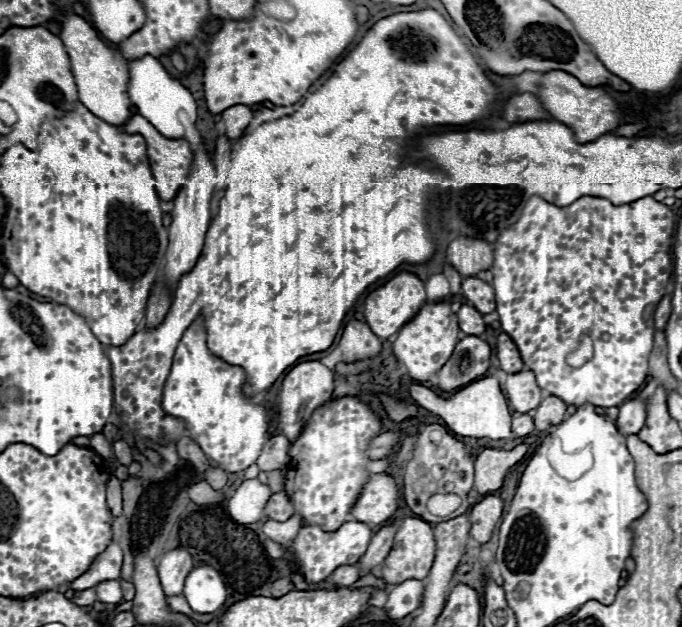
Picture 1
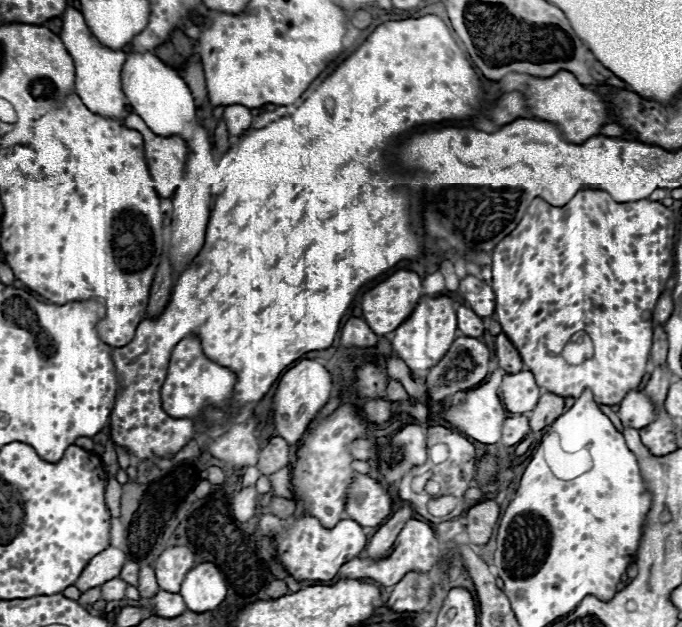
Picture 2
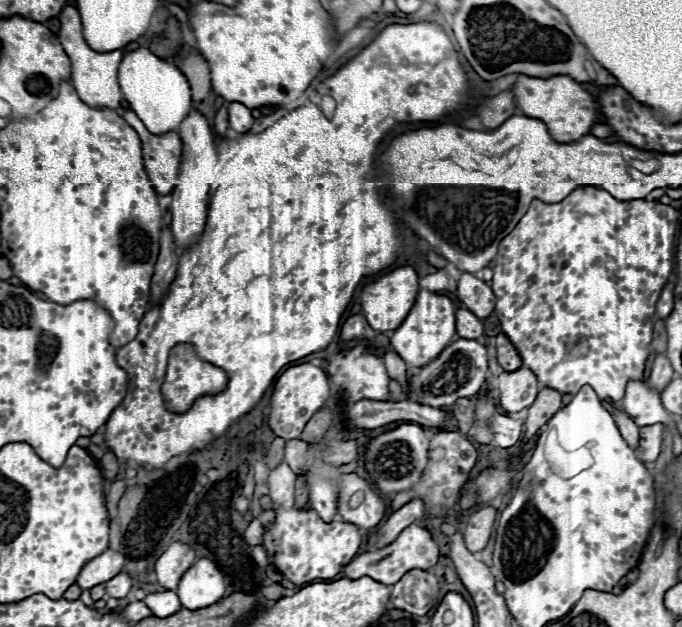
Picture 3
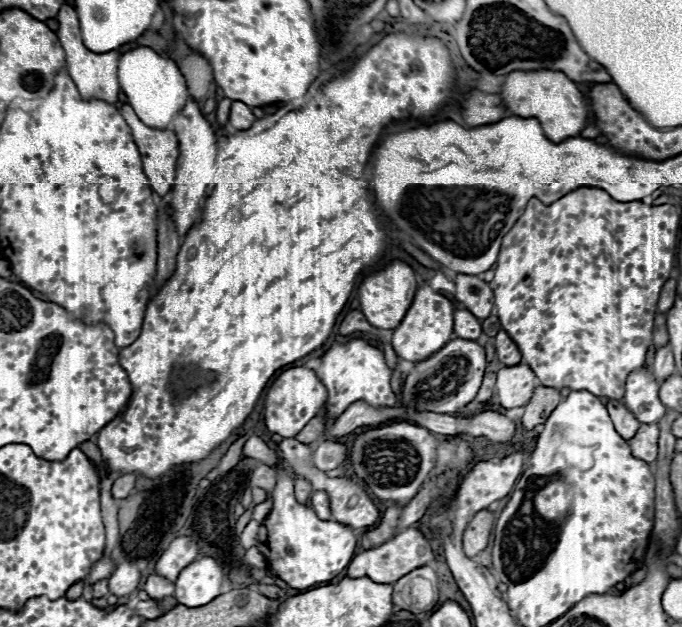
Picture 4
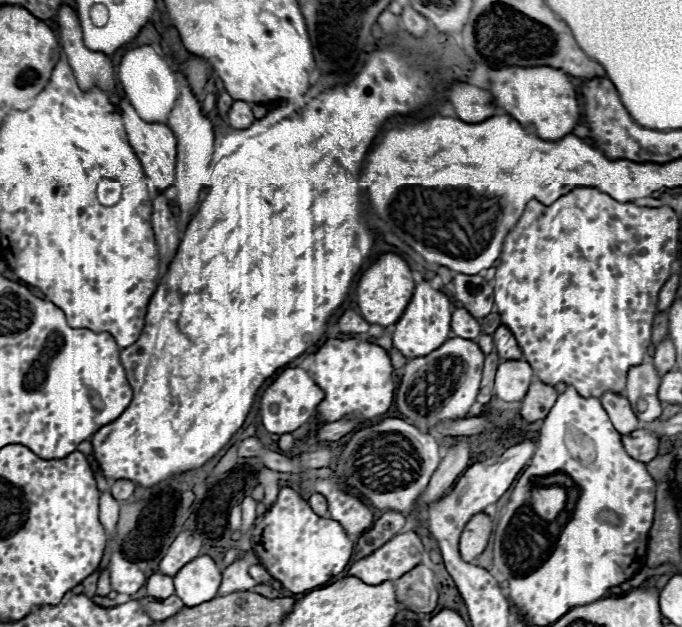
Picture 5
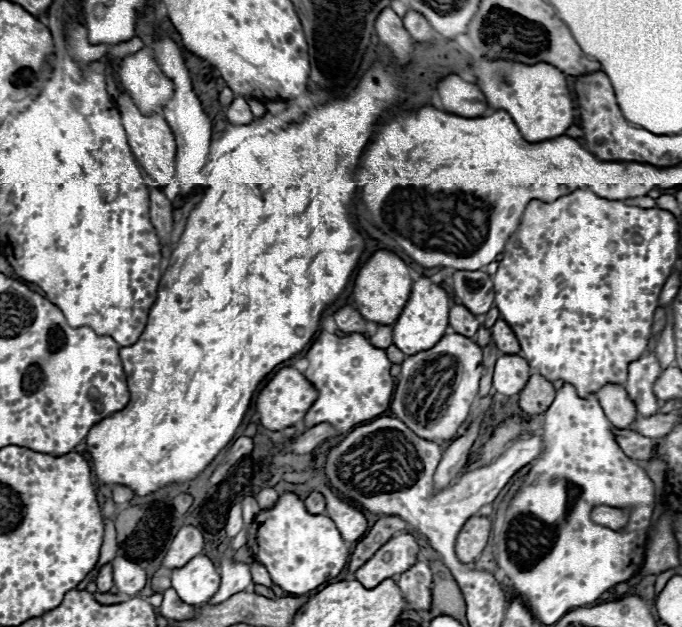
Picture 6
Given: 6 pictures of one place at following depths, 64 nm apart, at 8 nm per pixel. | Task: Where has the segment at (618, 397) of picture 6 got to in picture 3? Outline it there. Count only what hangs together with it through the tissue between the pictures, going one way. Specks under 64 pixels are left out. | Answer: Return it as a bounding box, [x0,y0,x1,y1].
[612,408,638,448]

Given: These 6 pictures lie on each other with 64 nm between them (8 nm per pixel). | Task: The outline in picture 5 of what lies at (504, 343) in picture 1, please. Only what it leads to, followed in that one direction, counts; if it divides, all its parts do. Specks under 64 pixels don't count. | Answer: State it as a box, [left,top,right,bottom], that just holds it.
[492,324,522,360]

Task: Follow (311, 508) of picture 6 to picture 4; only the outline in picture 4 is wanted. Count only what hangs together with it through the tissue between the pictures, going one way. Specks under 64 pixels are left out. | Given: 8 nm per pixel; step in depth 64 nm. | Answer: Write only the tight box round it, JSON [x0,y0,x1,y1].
[310,490,330,520]

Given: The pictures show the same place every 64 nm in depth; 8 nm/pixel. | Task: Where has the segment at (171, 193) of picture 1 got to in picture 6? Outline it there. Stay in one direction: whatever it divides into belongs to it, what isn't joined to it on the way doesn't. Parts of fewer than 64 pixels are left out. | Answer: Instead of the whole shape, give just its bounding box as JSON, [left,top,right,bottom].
[116,94,176,186]

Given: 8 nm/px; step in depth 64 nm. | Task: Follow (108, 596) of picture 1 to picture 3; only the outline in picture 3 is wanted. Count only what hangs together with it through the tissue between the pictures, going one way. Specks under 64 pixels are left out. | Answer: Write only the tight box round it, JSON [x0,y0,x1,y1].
[106,572,134,598]

